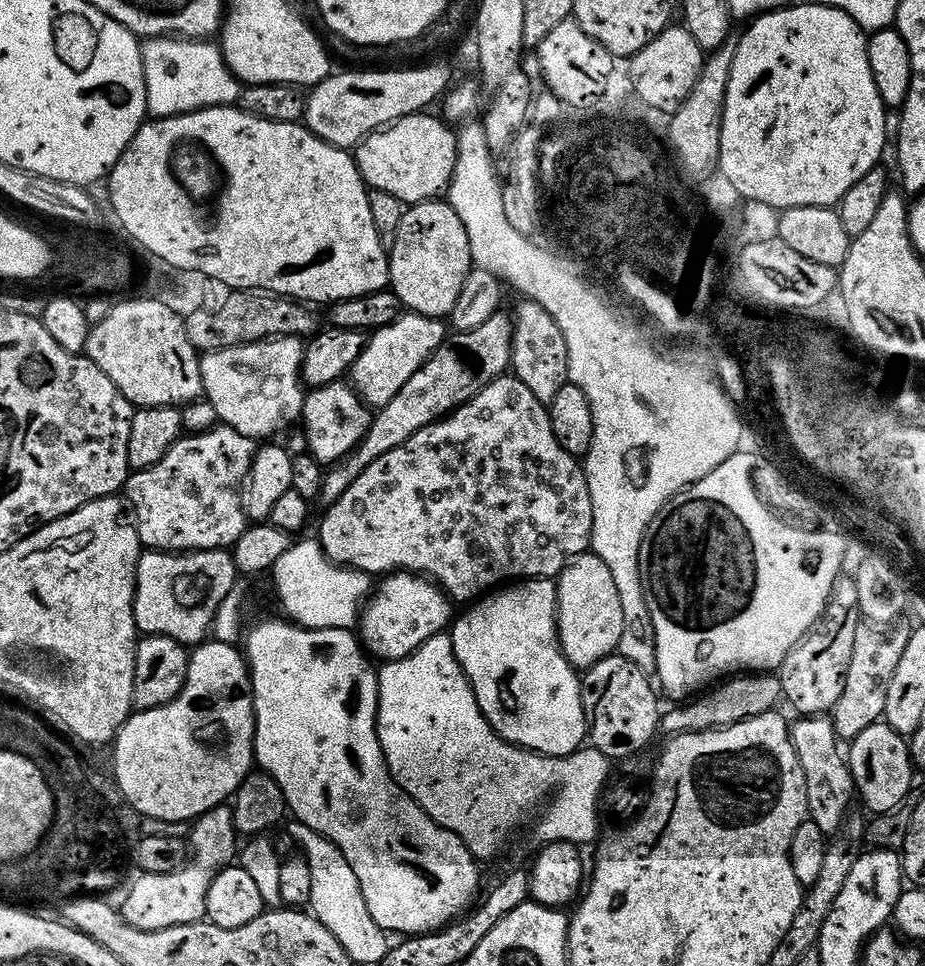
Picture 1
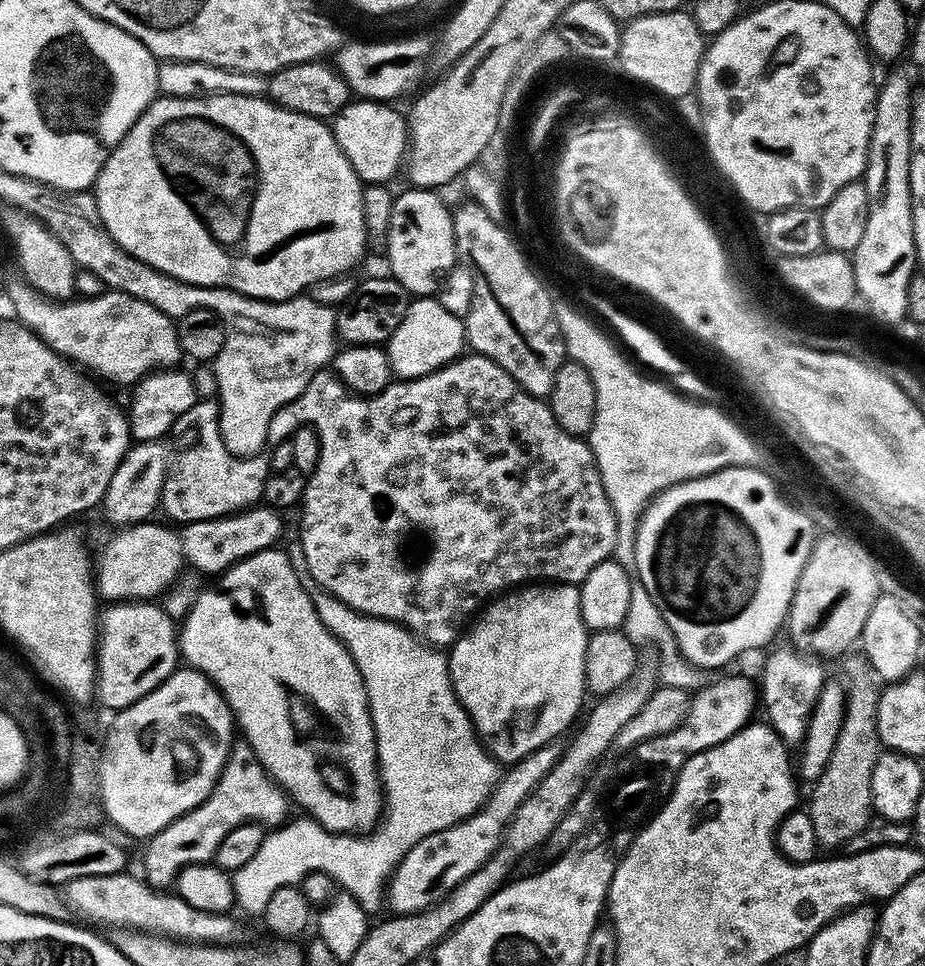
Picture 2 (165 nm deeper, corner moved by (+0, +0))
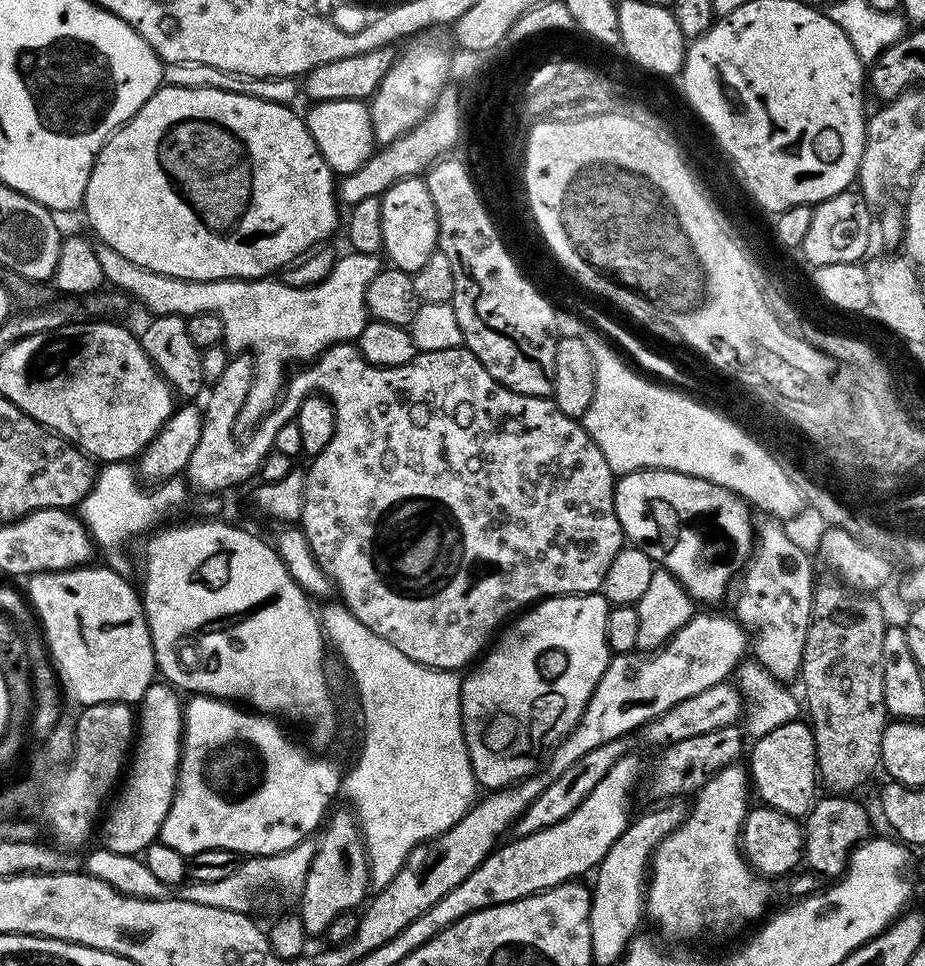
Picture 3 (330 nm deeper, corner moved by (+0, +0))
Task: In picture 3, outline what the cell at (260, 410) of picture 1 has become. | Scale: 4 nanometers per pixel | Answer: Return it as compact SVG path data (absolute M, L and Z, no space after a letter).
M97 243L96 253L105 281L131 299L136 298L149 308L149 313L175 312L187 318L193 312L213 312L224 326L223 343L229 353L251 355L252 371L236 419L244 430L254 428L271 408L276 407L286 387L284 371L291 360L311 362L328 348L359 338L370 319L366 290L382 267L379 255L349 251L348 256L341 255L337 259L334 270L330 270L322 282L309 288L295 288L286 286L280 278L183 280L135 266L105 244Z

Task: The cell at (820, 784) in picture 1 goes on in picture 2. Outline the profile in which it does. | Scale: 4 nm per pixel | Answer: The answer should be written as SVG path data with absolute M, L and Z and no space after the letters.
M780 648L773 656L765 658L764 673L760 676L758 692L762 697L762 704L764 700L765 706L768 707L769 714L776 716L770 720L770 727L780 735L785 745L796 746L808 733L808 717L812 715L812 706L816 703L818 695L816 675L819 674L820 668L813 657L797 654L785 648Z

